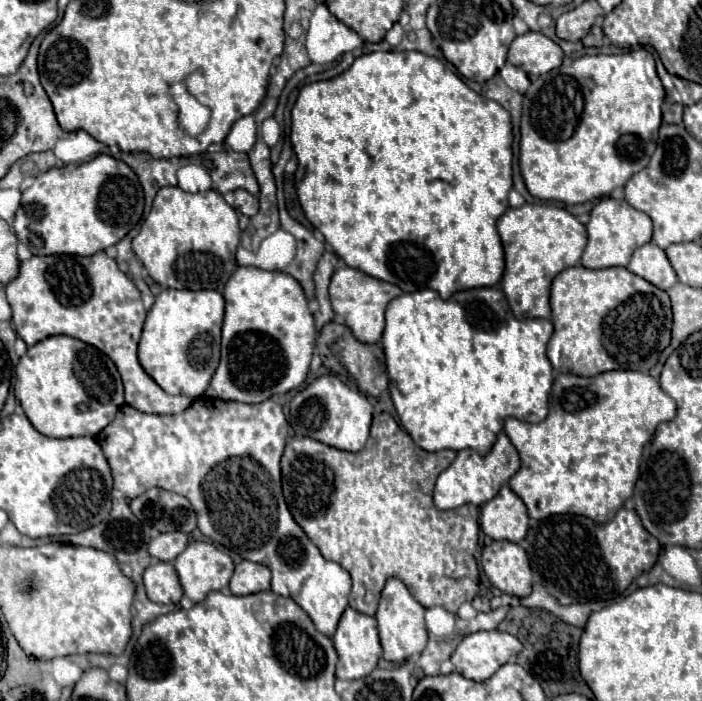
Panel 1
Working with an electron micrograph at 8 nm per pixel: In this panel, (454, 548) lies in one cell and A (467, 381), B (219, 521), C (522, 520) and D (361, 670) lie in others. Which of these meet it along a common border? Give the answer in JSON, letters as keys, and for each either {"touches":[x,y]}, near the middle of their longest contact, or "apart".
{"A":{"touches":[423,447]},"B":{"touches":[296,521]},"C":{"touches":[478,521]},"D":{"touches":[361,612]}}

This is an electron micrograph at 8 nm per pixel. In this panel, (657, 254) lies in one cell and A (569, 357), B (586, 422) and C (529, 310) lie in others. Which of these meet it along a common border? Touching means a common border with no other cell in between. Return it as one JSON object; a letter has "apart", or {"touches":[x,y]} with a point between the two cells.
{"A":{"touches":[645,279]},"B":"apart","C":"apart"}

